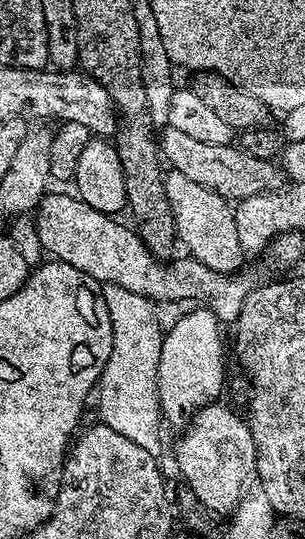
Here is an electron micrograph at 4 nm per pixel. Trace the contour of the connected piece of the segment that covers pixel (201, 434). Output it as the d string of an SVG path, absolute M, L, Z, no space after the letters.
M210 403L204 405L188 418L189 426L185 429L185 434L177 441L177 469L181 472L184 484L191 492L197 496L197 502L201 508L213 513L232 514L237 508L241 498L247 492L249 480L254 480L257 471L257 444L253 438L253 432L249 430L246 418L237 413L232 413L221 403Z

